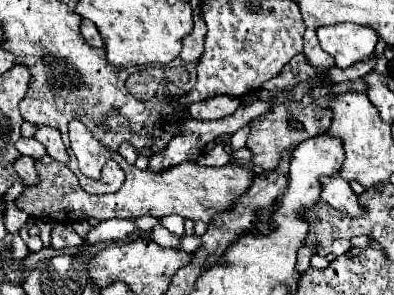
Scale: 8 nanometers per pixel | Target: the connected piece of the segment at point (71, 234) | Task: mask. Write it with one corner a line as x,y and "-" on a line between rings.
55,223
53,231
51,231
51,247
61,251
61,249
71,249
81,245
83,239
75,233
75,229
67,223

